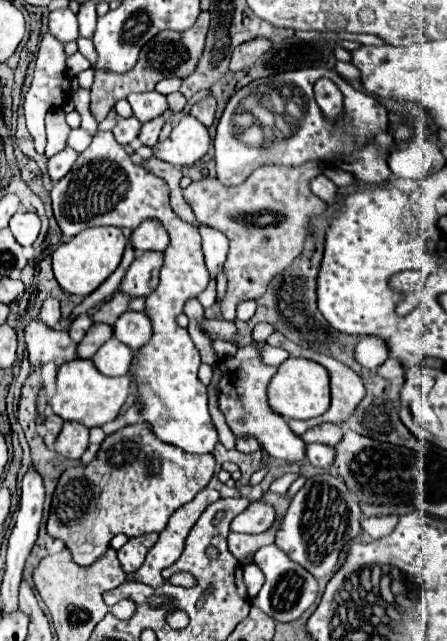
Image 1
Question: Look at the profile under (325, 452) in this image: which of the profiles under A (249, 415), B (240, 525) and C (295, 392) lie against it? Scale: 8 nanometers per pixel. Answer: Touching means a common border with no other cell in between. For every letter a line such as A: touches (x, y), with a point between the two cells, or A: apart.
A: touches (305, 453)
B: apart
C: apart

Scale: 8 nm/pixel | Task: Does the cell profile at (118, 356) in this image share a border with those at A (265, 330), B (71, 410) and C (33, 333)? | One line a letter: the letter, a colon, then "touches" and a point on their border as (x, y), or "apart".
A: apart
B: touches (105, 374)
C: apart

